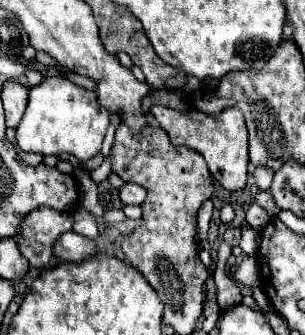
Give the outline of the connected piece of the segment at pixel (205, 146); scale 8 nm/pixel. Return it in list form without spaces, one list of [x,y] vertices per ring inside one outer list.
[[[152,106],[150,112],[158,124],[168,132],[174,146],[186,146],[200,152],[208,164],[212,178],[226,190],[236,192],[246,186],[248,176],[248,130],[244,114],[236,108],[226,108],[218,116],[208,116],[204,112],[178,112],[166,106]]]

